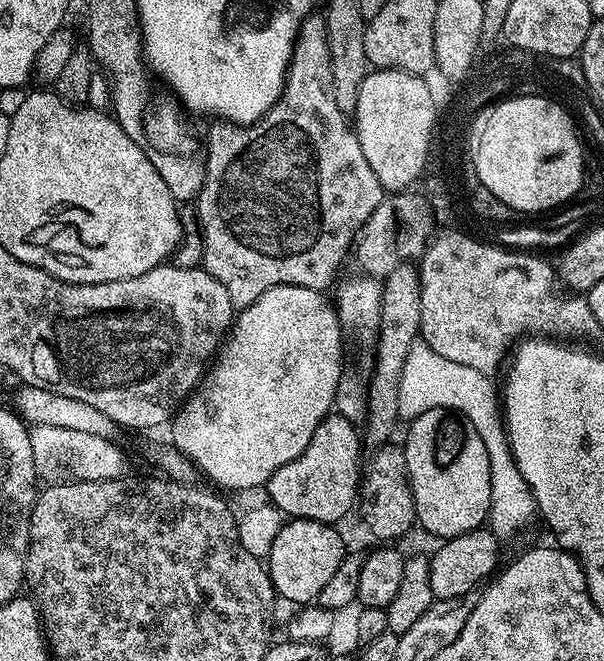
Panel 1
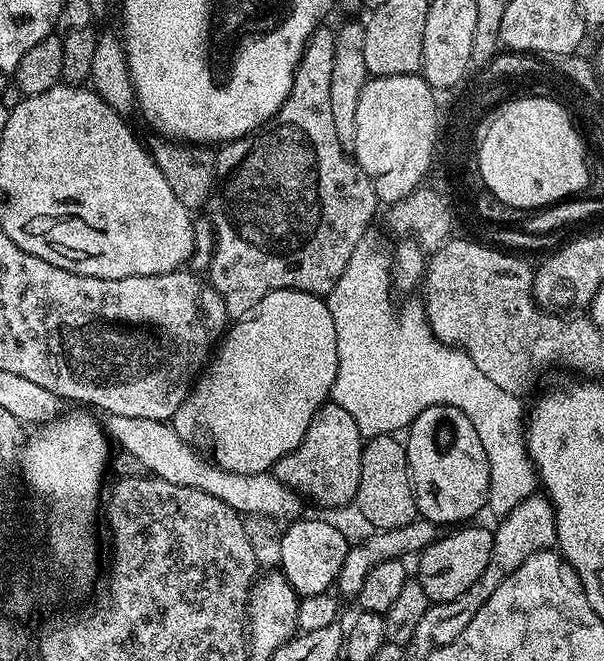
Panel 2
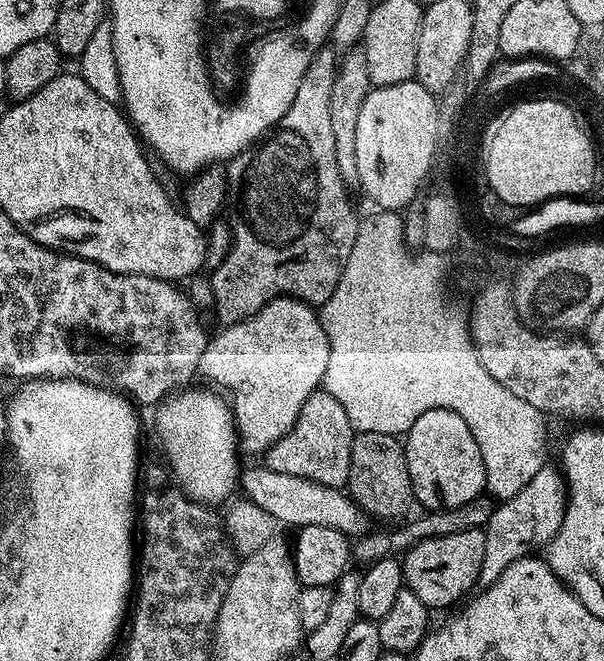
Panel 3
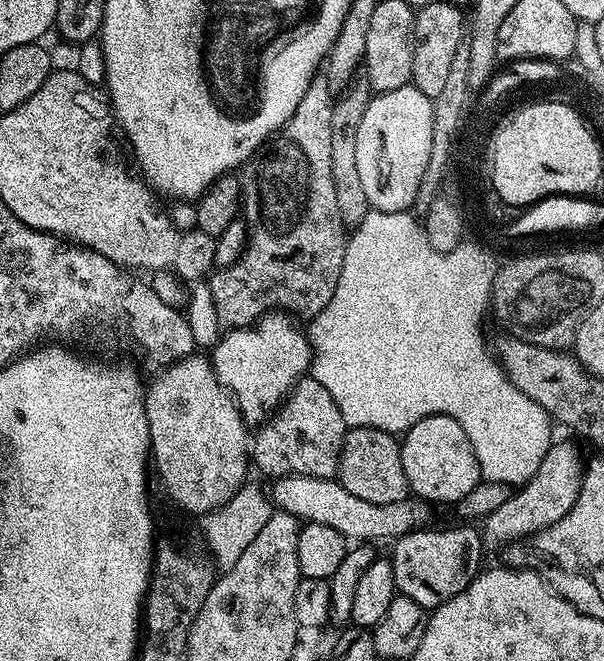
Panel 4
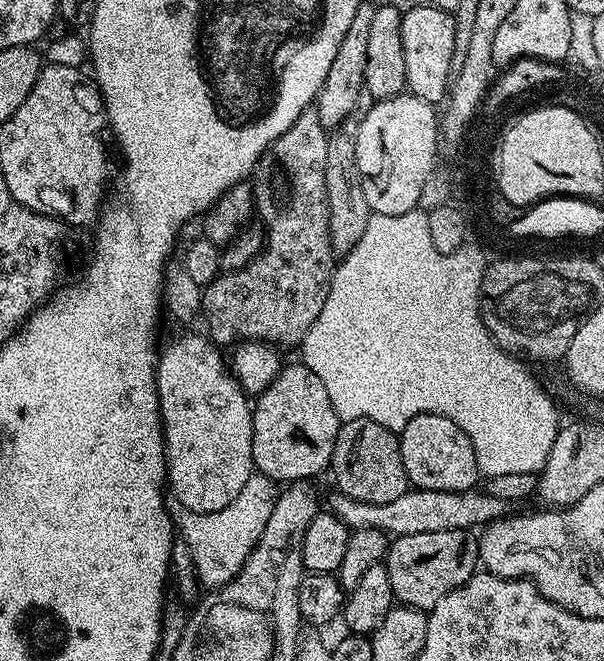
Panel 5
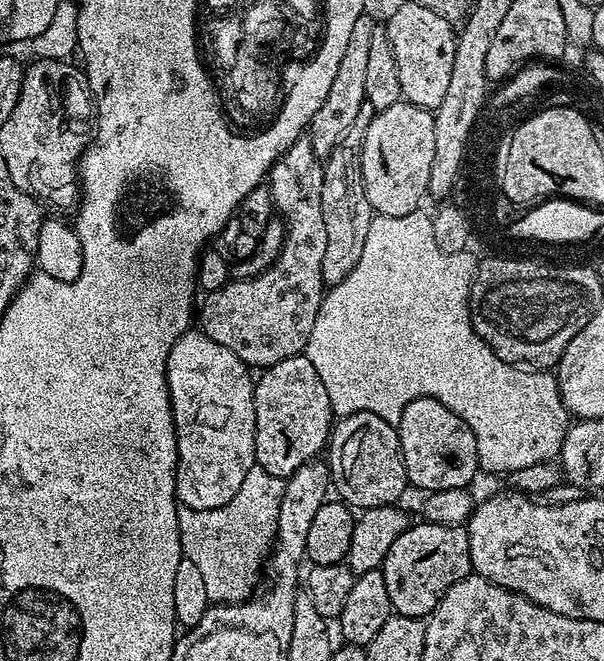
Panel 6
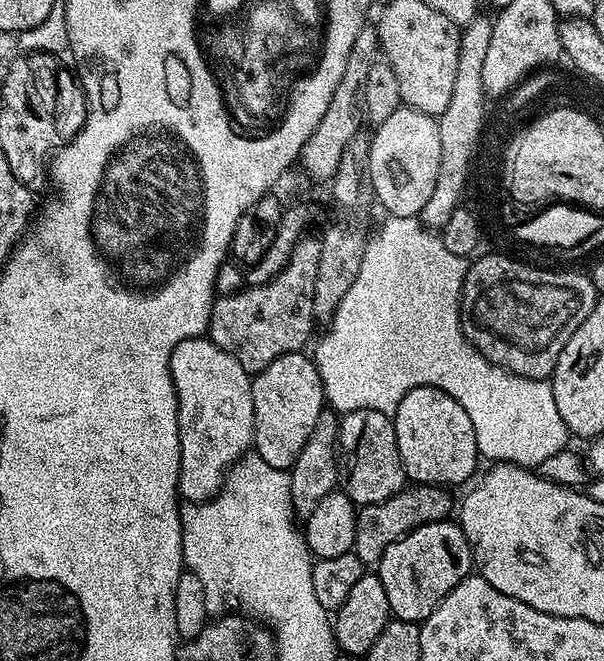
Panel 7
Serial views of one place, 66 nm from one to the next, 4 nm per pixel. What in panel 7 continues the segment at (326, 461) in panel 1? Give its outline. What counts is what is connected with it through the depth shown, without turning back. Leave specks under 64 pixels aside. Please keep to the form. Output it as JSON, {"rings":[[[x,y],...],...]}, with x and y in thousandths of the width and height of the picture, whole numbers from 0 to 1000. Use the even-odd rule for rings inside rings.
{"rings":[[[502,531],[467,536],[467,542],[454,542],[447,554],[422,564],[417,576],[417,601],[421,602],[422,664],[421,681],[447,705],[482,710],[490,697],[490,688],[507,675],[507,666],[520,651],[520,638],[526,638],[530,628],[540,620],[536,585],[533,572],[523,558],[522,543],[515,537],[503,539]]]}

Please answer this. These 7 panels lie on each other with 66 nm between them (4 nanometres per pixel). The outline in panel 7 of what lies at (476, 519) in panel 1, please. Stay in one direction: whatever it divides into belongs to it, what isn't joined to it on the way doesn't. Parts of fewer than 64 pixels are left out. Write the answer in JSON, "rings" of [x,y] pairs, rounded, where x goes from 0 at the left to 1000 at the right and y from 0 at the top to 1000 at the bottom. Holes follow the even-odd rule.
{"rings":[[[692,584],[659,608],[659,620],[652,626],[656,661],[659,663],[659,687],[666,693],[669,719],[689,732],[719,732],[743,735],[742,732],[773,734],[788,714],[788,696],[796,694],[791,669],[785,663],[785,638],[778,638],[778,626],[745,602],[742,593],[725,590],[719,584]]]}

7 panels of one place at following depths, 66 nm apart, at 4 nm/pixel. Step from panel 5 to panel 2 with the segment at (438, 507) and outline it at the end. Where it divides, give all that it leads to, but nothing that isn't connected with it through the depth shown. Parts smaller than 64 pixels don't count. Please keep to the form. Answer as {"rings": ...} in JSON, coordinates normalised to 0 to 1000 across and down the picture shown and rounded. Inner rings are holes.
{"rings":[[[175,626],[169,635],[172,655],[187,667],[200,682],[217,687],[220,697],[237,708],[243,716],[268,723],[270,728],[283,729],[288,734],[315,735],[318,740],[334,741],[338,746],[353,747],[381,766],[382,770],[396,775],[399,779],[414,781],[414,778],[430,778],[469,790],[482,790],[498,779],[498,769],[503,766],[495,746],[483,738],[474,737],[467,729],[460,729],[455,719],[449,714],[429,714],[427,717],[387,717],[364,708],[356,700],[334,696],[316,678],[318,675],[300,663],[286,651],[283,640],[270,635],[245,632],[214,632],[207,628]]]}

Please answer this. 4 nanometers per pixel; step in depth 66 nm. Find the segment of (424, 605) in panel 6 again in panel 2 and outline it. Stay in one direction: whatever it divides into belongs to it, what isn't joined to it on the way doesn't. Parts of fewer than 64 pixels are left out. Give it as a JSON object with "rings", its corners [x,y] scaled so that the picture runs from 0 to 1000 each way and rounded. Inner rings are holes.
{"rings":[[[762,796],[743,808],[730,809],[717,823],[707,823],[700,835],[694,837],[695,855],[685,859],[687,870],[695,879],[699,893],[710,909],[737,914],[758,899],[772,899],[791,874],[798,874],[798,862],[815,849],[815,806],[810,799],[781,799],[788,796]]]}

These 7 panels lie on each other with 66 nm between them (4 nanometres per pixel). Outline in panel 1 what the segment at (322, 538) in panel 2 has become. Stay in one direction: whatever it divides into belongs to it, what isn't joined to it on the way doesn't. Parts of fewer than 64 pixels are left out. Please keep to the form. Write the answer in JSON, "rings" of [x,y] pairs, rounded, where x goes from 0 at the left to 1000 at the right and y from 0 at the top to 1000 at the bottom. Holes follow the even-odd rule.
{"rings":[[[483,784],[467,793],[440,843],[444,871],[465,909],[478,908],[483,917],[508,917],[528,909],[540,880],[546,880],[553,862],[560,862],[573,840],[563,802],[525,787]]]}

